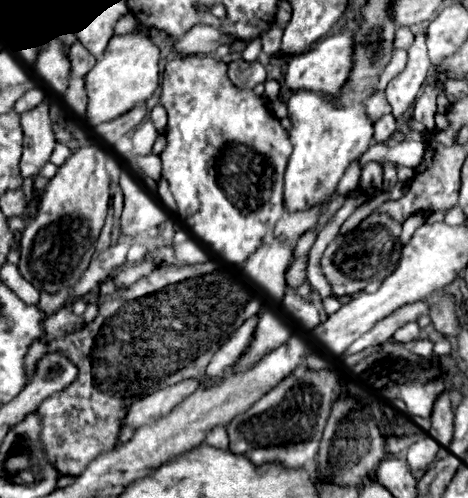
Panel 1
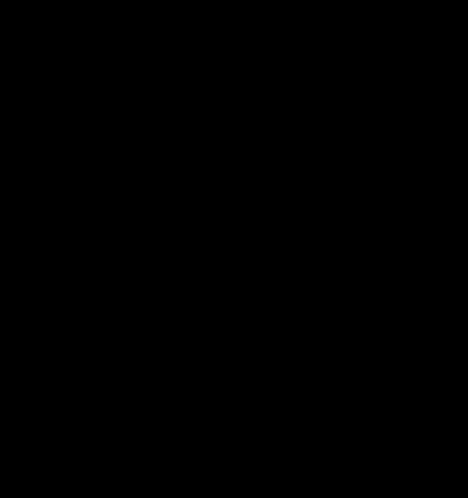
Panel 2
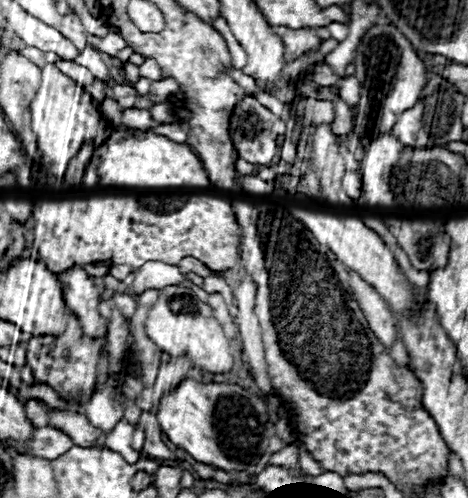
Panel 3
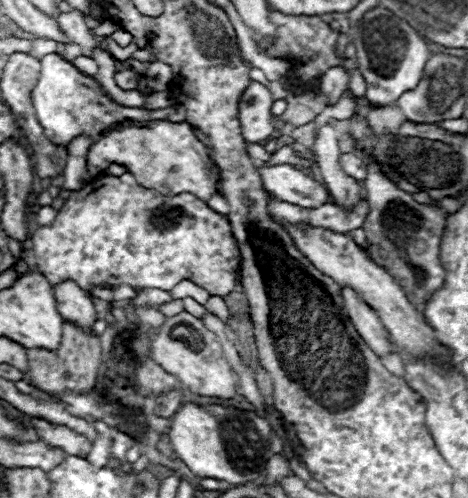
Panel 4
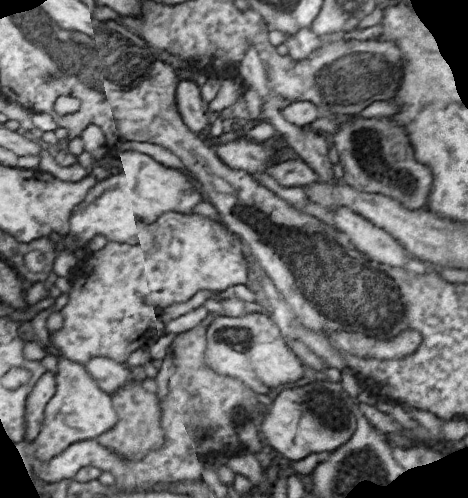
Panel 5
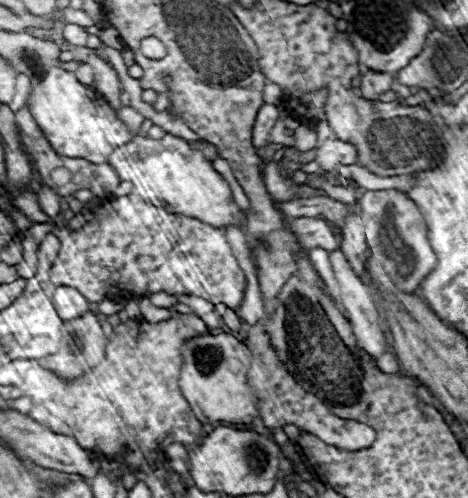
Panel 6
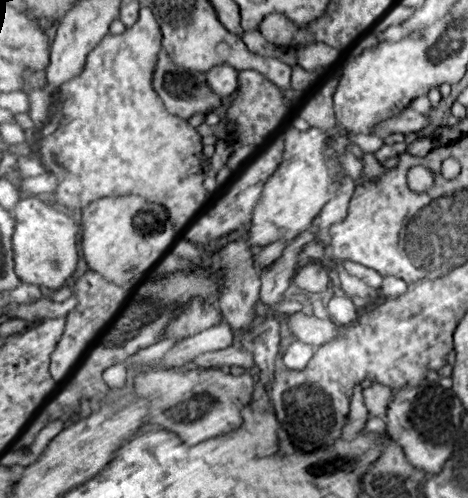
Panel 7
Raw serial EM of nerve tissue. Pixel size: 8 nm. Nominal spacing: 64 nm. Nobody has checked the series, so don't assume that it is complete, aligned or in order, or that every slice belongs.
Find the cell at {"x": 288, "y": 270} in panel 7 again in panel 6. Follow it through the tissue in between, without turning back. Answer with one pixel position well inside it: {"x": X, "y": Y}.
{"x": 320, "y": 207}

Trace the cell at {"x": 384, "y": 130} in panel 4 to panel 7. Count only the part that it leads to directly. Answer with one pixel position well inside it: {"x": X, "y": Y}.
{"x": 376, "y": 399}

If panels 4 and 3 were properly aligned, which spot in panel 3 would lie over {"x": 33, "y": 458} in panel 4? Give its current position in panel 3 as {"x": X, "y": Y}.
{"x": 34, "y": 445}

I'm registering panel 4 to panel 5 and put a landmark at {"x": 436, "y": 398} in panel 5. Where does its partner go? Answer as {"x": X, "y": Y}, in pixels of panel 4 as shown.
{"x": 347, "y": 482}

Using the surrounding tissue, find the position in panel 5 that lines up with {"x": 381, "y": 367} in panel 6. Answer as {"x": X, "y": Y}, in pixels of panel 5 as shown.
{"x": 403, "y": 270}

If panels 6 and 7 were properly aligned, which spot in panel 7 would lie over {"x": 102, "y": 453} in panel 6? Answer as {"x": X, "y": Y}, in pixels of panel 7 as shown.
{"x": 64, "y": 103}

